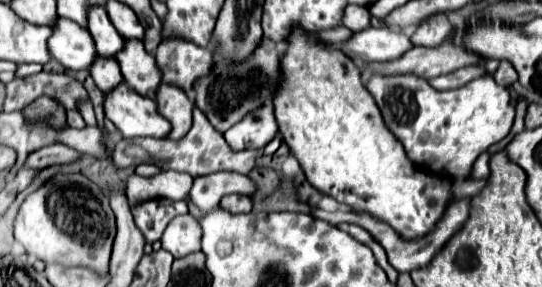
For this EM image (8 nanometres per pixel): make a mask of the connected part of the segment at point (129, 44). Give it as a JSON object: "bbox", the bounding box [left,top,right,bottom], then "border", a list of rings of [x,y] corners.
{"bbox":[117,41,161,95],"border":[[[125,41],[125,49],[117,55],[125,83],[141,95],[157,93],[161,85],[161,71],[151,53],[145,51],[141,41]]]}

